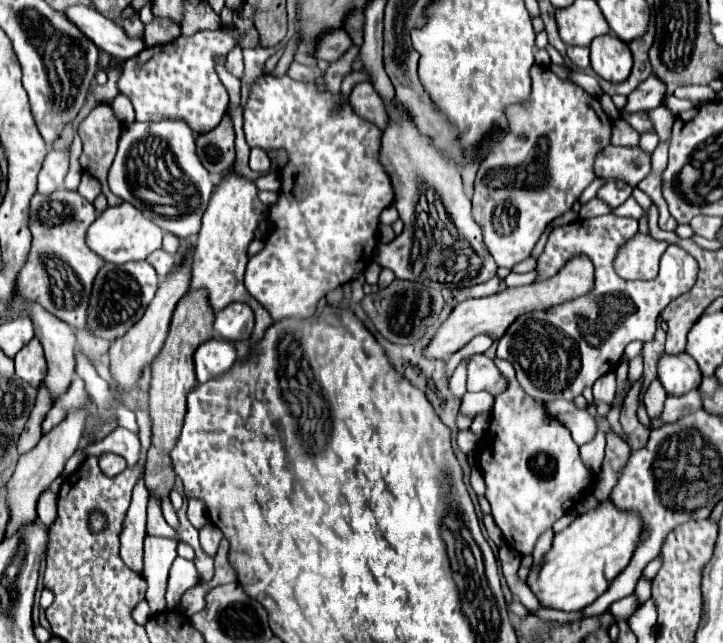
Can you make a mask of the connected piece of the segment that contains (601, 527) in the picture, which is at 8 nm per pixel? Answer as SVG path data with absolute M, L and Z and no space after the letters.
M610 500L596 510L578 516L566 530L554 536L552 548L538 566L530 568L526 584L542 608L576 612L592 604L608 584L628 566L642 534L642 520L636 512L622 512Z

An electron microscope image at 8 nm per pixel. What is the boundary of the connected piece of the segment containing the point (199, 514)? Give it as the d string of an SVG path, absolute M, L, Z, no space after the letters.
M188 500L186 516L197 530L201 529L208 522L206 508L204 508L204 504L200 500Z

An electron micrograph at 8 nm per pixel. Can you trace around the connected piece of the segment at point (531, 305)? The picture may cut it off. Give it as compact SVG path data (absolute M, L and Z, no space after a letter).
M576 256L564 264L564 268L548 278L548 280L538 280L528 286L518 286L518 288L506 288L502 292L496 292L486 298L476 298L476 300L464 300L460 302L448 320L440 326L436 332L434 340L426 348L428 358L446 358L448 354L454 354L462 346L466 346L474 336L486 334L492 340L498 340L504 336L508 326L522 314L544 310L544 308L554 308L556 304L564 304L568 300L576 300L576 296L584 296L592 290L594 284L594 266L586 256Z

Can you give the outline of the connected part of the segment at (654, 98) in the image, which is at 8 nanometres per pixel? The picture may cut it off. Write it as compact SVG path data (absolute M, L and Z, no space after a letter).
M652 72L652 76L648 76L648 80L644 80L644 84L640 84L628 96L628 104L622 112L626 114L626 112L638 112L638 110L652 110L662 104L664 94L666 94L664 82Z

